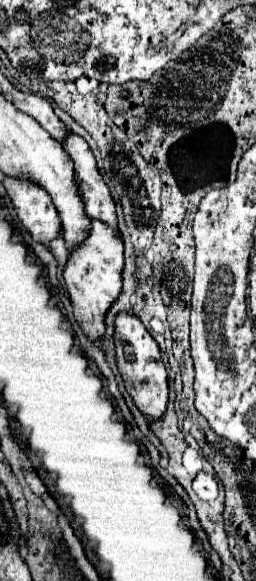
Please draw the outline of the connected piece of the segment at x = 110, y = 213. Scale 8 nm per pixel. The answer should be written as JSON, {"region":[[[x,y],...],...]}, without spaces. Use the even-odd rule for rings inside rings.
{"region":[[[67,130],[61,146],[73,162],[75,186],[77,186],[77,192],[85,206],[85,214],[91,218],[99,218],[107,224],[113,224],[113,228],[117,228],[115,202],[109,194],[107,184],[103,182],[103,178],[97,170],[95,156],[91,154],[87,142],[79,134]]]}

